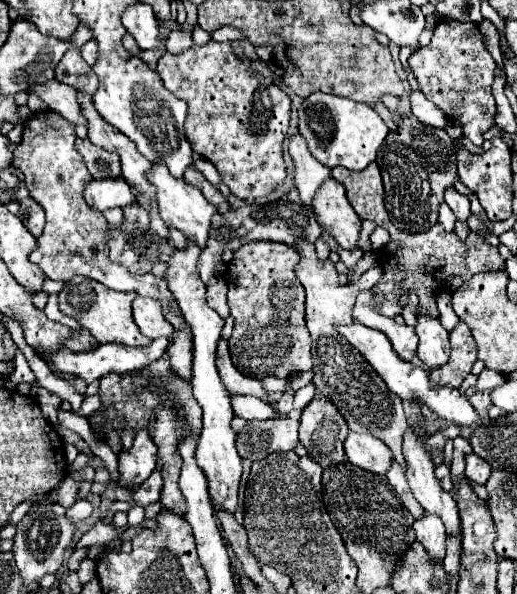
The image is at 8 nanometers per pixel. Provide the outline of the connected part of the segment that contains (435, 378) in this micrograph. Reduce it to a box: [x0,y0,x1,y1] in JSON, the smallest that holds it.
[429,321,477,389]

